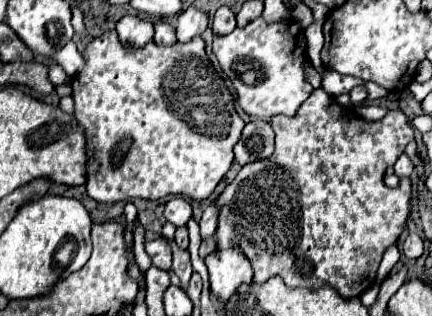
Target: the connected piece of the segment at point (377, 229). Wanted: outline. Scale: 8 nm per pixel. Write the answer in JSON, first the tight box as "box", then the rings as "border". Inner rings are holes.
{"box":[216,90,414,298],"border":[[[314,90],[308,100],[300,106],[300,110],[288,118],[288,116],[282,116],[278,114],[276,118],[272,118],[272,128],[276,132],[276,150],[270,158],[266,160],[256,160],[252,164],[246,164],[238,176],[224,188],[224,192],[216,198],[216,204],[218,204],[218,228],[216,228],[216,250],[222,250],[222,248],[230,248],[230,246],[236,246],[236,248],[242,248],[244,254],[248,256],[250,264],[252,264],[252,270],[254,270],[254,282],[266,282],[268,278],[272,276],[282,276],[282,280],[286,282],[286,286],[300,286],[300,288],[308,288],[308,290],[318,290],[322,288],[324,284],[336,288],[344,298],[352,298],[352,296],[360,296],[364,290],[368,290],[374,280],[376,280],[376,272],[378,272],[378,266],[380,266],[380,260],[382,260],[382,254],[388,246],[392,246],[402,230],[404,230],[404,224],[406,224],[406,218],[408,218],[408,212],[410,212],[410,180],[400,180],[400,186],[394,190],[394,188],[388,188],[384,184],[384,172],[388,166],[394,166],[394,162],[398,160],[398,156],[404,152],[406,144],[414,140],[414,130],[408,122],[408,118],[404,116],[402,110],[390,110],[382,120],[378,122],[368,122],[364,118],[360,118],[354,108],[342,108],[334,96],[326,94],[324,90]],[[258,242],[264,242],[264,248],[258,246]]]}

